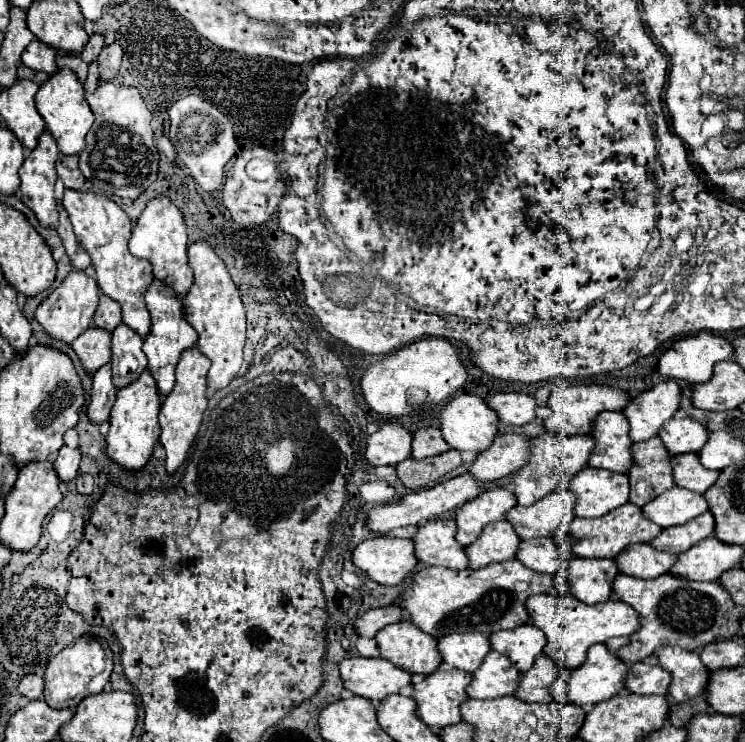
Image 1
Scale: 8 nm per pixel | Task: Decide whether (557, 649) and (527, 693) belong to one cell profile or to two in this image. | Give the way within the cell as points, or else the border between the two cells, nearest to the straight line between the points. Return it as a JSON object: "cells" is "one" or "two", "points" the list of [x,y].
{"cells":"two","points":[[543,654],[548,655],[548,657],[552,657],[553,662],[559,663],[560,667],[563,667],[564,669],[567,669],[570,672]]}

